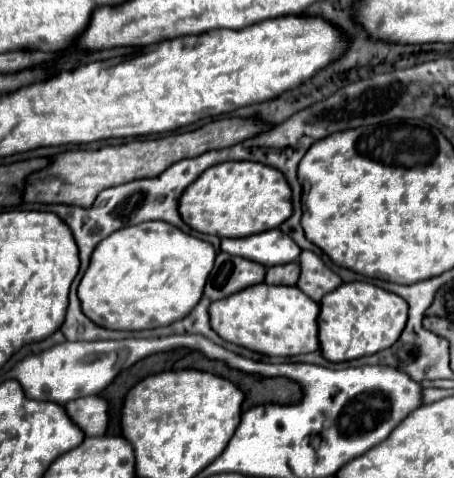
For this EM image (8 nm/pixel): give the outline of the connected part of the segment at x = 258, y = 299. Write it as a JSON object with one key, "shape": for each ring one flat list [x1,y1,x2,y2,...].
{"shape":[[258,283,242,289,240,293,214,301,210,307,210,323,214,331,226,341,246,347,250,351,276,357,292,357,316,351,320,347,316,321,320,305,306,297,306,293,302,293,298,287]]}

